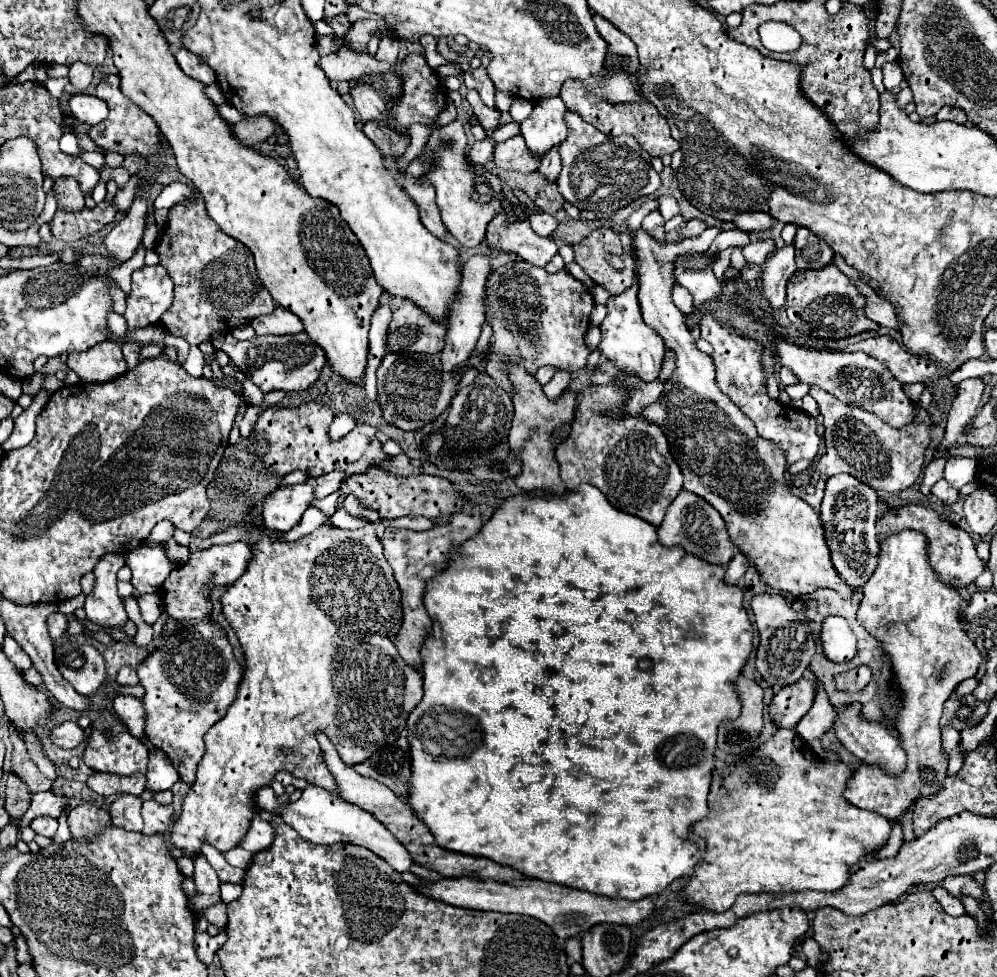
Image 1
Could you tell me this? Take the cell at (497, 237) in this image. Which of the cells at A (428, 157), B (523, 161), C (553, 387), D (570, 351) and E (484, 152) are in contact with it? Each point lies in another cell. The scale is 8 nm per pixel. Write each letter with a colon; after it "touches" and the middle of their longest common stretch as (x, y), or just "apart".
A: touches (492, 219)
B: apart
C: apart
D: touches (531, 263)
E: apart

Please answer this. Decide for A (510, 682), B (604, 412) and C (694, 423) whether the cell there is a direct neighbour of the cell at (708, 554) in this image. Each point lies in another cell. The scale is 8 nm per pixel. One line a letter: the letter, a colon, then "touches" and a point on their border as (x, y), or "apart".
A: touches (686, 551)
B: touches (668, 507)
C: touches (717, 511)

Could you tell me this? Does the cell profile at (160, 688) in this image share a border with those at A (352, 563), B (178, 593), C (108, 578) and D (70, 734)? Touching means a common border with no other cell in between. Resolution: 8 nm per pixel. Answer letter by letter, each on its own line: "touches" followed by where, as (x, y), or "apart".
A: touches (215, 723)
B: touches (196, 620)
C: apart
D: apart

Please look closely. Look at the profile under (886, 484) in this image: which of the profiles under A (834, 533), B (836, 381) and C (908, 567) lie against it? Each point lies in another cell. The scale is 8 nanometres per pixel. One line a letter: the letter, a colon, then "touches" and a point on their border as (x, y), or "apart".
A: touches (857, 479)
B: touches (861, 407)
C: apart

